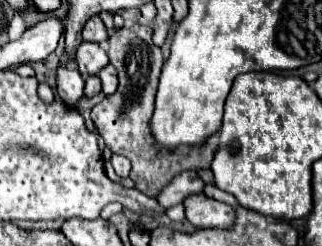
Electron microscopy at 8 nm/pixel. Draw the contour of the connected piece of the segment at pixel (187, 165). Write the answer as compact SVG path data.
M134 23L130 27L116 29L108 37L108 57L118 71L118 89L92 109L92 121L106 147L110 147L112 153L124 155L132 161L130 179L134 181L136 189L148 197L156 197L178 173L210 169L210 163L218 149L218 135L210 137L208 143L200 147L180 147L180 151L176 149L174 153L158 151L152 141L148 121L154 113L156 85L164 63L160 47L152 43L152 27Z

